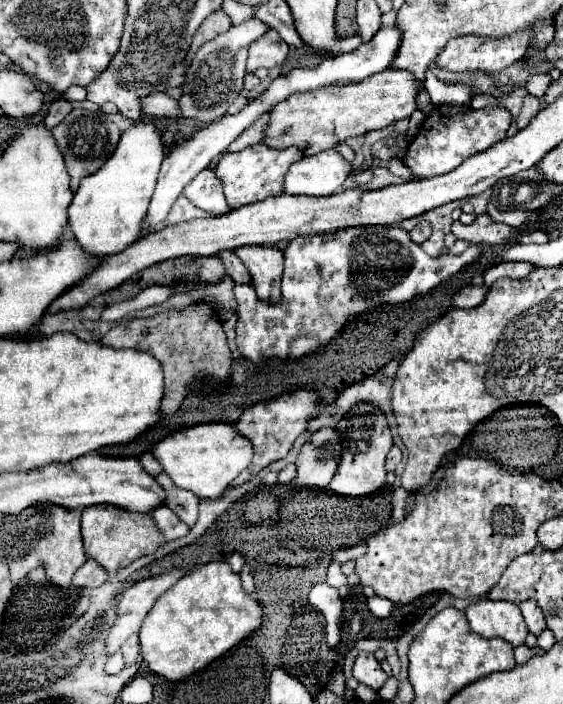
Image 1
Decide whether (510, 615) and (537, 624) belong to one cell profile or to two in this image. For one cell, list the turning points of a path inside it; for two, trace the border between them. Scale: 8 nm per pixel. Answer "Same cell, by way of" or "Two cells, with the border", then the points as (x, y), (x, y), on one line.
Two cells, with the border (519, 604), (524, 620), (526, 621), (529, 633)

